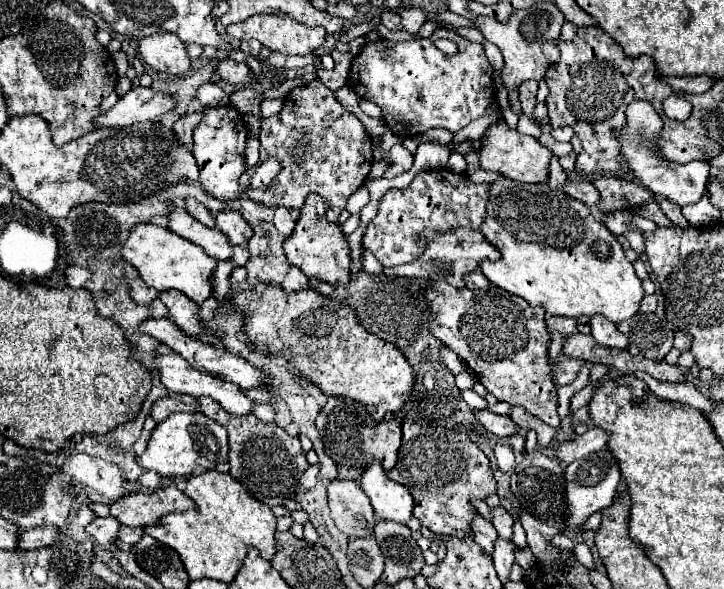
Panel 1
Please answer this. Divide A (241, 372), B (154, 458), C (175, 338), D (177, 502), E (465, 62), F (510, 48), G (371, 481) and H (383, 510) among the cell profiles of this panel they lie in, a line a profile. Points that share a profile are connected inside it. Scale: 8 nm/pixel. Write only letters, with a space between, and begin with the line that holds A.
A C
B
D
E
F
G H

